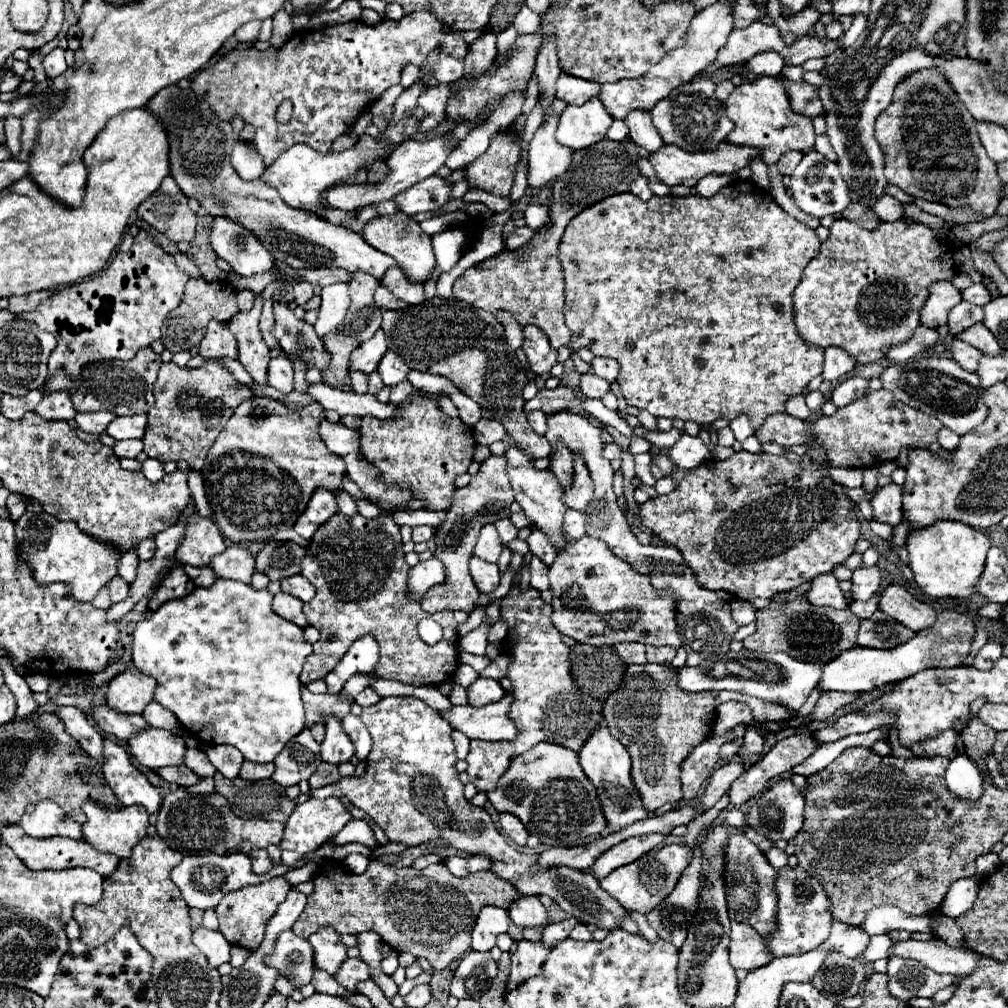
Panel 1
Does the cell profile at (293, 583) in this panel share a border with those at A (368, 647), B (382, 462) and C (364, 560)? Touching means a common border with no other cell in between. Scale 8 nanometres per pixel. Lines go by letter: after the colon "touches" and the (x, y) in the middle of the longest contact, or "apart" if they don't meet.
A: apart
B: apart
C: touches (312, 584)

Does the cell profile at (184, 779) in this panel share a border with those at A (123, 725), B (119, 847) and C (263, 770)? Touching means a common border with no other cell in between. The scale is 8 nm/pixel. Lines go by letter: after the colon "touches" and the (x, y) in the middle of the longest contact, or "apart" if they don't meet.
A: apart
B: apart
C: apart

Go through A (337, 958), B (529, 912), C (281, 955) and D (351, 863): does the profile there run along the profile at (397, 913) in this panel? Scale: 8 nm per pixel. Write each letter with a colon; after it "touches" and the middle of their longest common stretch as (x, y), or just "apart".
A: touches (325, 926)
B: touches (514, 901)
C: touches (298, 934)
D: touches (355, 872)

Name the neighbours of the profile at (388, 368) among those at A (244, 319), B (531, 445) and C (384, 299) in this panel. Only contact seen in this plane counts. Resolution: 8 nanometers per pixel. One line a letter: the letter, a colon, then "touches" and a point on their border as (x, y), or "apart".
A: apart
B: touches (400, 357)
C: apart

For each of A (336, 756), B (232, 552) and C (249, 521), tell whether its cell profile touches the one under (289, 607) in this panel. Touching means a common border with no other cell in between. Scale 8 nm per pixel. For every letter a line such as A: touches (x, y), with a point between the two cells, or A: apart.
A: apart
B: apart
C: apart

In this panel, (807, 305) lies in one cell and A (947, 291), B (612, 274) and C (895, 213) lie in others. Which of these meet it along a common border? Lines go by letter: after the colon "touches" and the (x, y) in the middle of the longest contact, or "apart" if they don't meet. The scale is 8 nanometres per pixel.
A: touches (927, 297)
B: touches (794, 307)
C: touches (892, 221)

